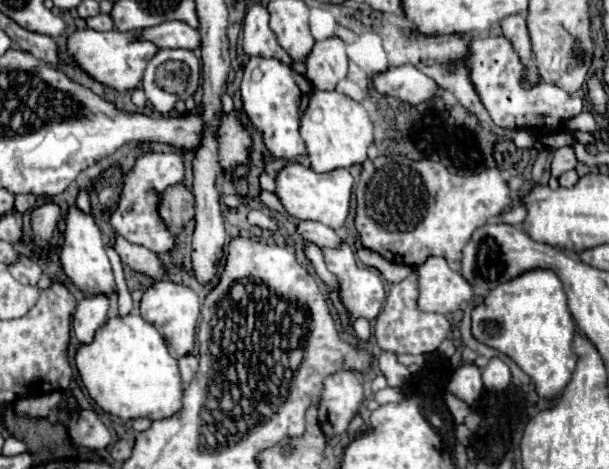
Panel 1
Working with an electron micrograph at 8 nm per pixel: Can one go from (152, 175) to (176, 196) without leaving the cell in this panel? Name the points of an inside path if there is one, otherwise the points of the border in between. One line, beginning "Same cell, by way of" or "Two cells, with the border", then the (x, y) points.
Two cells, with the border (177, 237), (166, 228), (164, 221), (160, 218), (157, 211), (157, 207), (160, 192), (172, 187), (174, 184), (186, 182)

